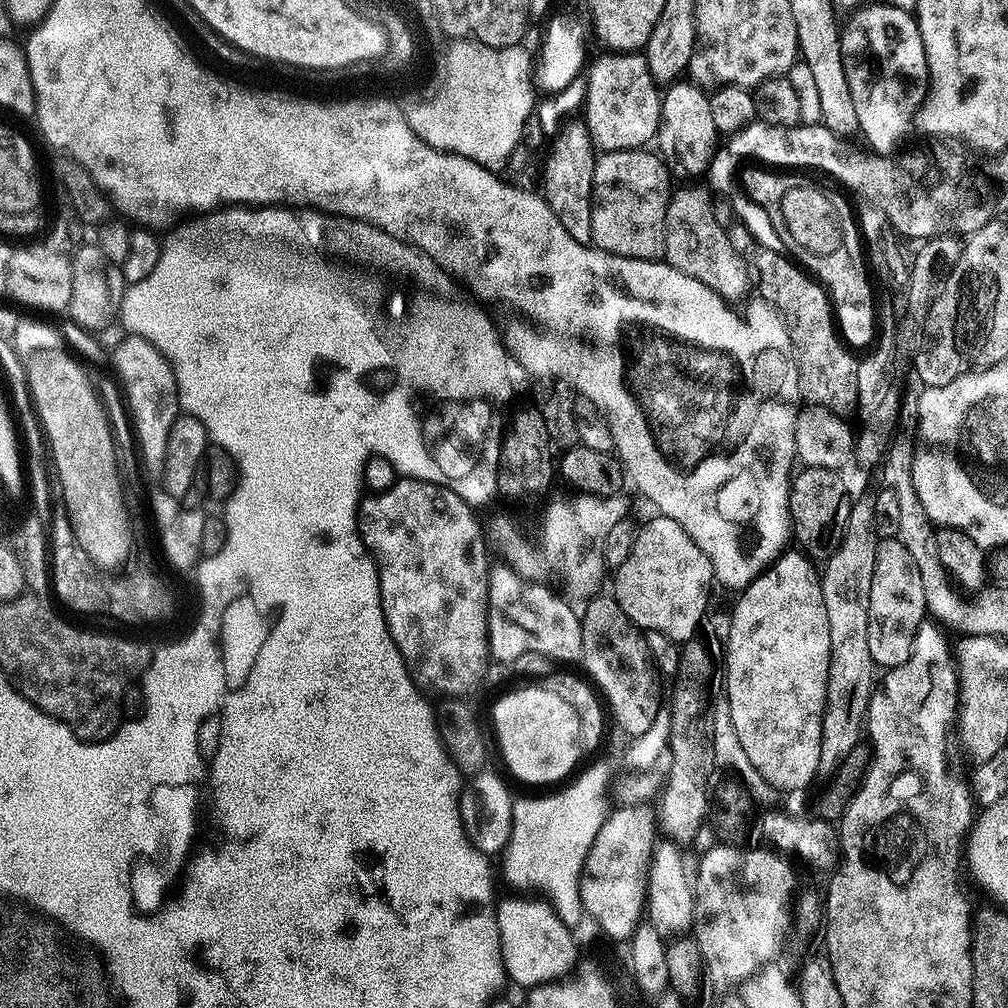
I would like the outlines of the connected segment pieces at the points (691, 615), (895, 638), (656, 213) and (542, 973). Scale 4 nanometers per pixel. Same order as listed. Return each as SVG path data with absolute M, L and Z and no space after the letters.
M659 514L653 517L637 527L634 547L626 562L615 569L616 581L611 591L626 618L640 629L666 634L666 638L677 642L688 642L695 637L692 635L708 608L708 595L714 585L712 563L678 522Z
M884 538L877 543L874 582L870 582L870 658L877 669L902 666L912 656L916 632L925 623L928 606L921 575L910 551L899 538Z
M631 148L605 152L596 157L592 189L592 244L603 252L635 260L660 260L664 256L666 210L674 184L668 181L669 165L655 151L648 151L652 150Z
M532 894L512 895L516 896L505 900L503 897L494 908L500 928L500 961L504 963L505 977L511 983L513 980L521 984L524 990L565 979L578 964L578 945L572 937L572 929L564 925L547 900Z

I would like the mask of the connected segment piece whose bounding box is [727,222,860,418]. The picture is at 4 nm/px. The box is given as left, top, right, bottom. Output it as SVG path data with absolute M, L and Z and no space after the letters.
M741 222L732 223L727 229L734 250L743 253L750 261L758 281L758 292L760 288L761 294L765 296L761 297L780 313L786 326L792 352L796 355L800 400L805 405L822 406L839 416L851 417L851 412L853 415L858 408L858 360L857 357L852 357L855 355L838 335L832 302L824 285L789 259L783 251L775 252L764 244L756 244L751 230Z

